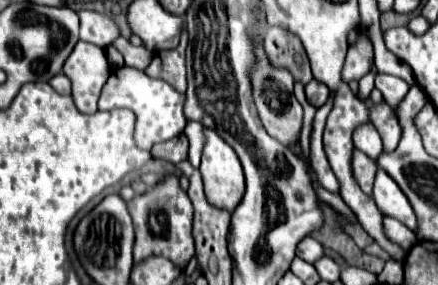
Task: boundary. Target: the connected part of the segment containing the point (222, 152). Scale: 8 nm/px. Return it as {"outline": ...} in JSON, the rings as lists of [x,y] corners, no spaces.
{"outline":[[[203,127],[205,145],[201,155],[201,175],[211,205],[233,211],[245,191],[243,167],[237,153],[231,149],[215,129]]]}

